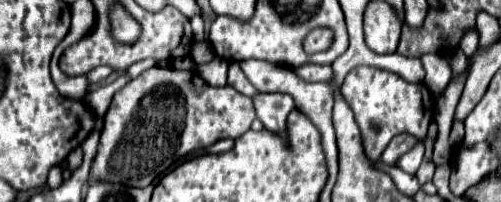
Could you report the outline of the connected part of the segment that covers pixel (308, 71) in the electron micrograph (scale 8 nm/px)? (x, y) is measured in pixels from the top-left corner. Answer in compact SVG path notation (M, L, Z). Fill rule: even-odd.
M302 65L302 67L296 67L294 69L302 79L308 79L308 81L324 81L324 83L332 83L332 77L334 77L334 71L330 65Z

